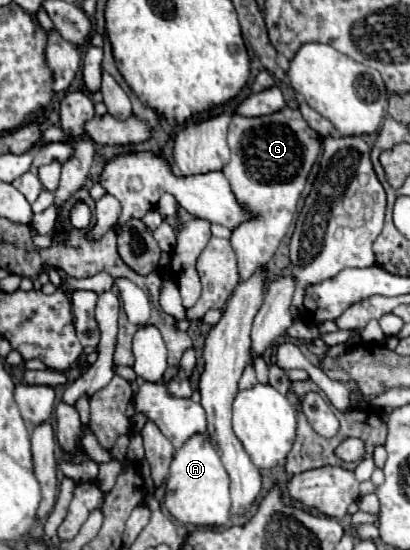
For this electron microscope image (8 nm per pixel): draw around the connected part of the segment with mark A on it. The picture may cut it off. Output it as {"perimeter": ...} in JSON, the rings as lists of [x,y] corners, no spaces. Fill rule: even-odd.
{"perimeter":[[[203,433],[191,435],[181,449],[175,451],[171,461],[165,507],[183,525],[225,525],[229,521],[231,495],[229,495],[229,475],[215,453],[211,441]]]}

